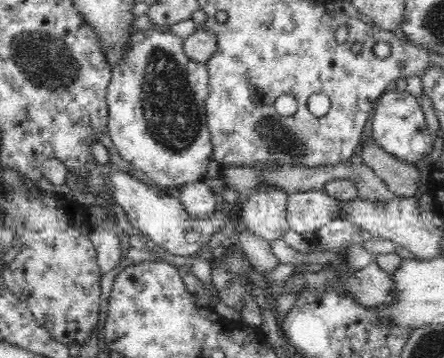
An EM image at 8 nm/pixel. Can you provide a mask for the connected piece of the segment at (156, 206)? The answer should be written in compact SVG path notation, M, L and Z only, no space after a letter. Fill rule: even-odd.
M117 171L108 177L108 185L113 191L114 201L124 210L126 222L131 228L137 228L139 233L154 245L177 256L200 256L203 255L204 247L211 236L220 229L221 224L231 220L233 207L224 211L225 216L212 216L211 218L194 218L185 206L173 195L163 194L159 187L147 185L138 178L133 178L129 173Z

